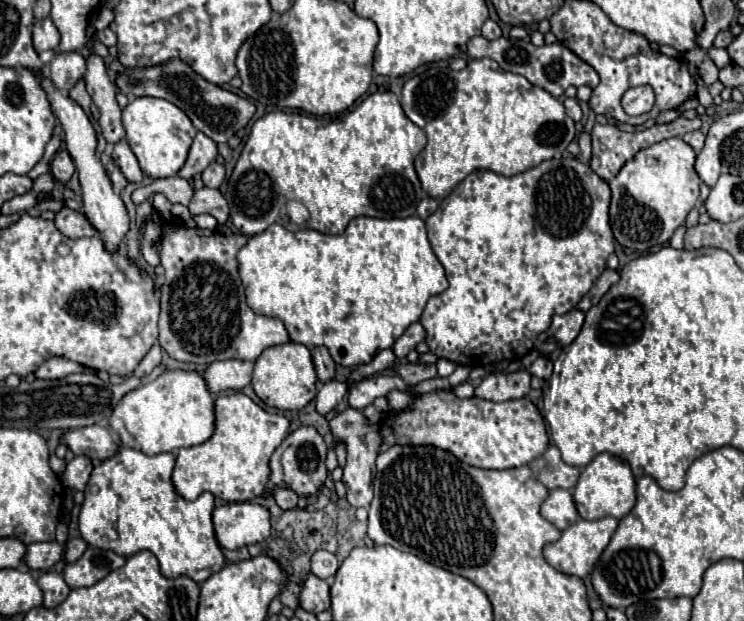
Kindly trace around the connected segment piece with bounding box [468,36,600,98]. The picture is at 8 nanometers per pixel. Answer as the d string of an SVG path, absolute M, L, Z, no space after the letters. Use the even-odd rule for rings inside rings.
M474 36L468 42L468 56L470 58L492 58L500 64L502 70L520 74L526 80L530 80L534 86L544 88L552 96L560 98L568 86L590 86L596 88L600 78L594 72L590 64L580 60L572 50L564 48L562 44L546 44L546 46L534 46L530 40L516 40L516 38L498 38L498 40L486 40L484 36Z

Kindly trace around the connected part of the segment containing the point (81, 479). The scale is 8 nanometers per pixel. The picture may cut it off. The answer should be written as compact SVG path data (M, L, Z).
M76 456L72 462L66 464L66 470L62 474L64 486L68 486L70 490L84 490L92 468L94 466L88 456Z

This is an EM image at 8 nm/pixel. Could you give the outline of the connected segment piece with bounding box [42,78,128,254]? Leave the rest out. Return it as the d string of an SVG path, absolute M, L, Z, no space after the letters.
M42 78L42 84L44 84L48 98L52 102L52 110L64 128L66 148L68 148L68 152L76 164L76 170L80 174L84 214L86 214L88 222L100 232L100 236L104 240L104 248L108 252L116 254L120 250L120 244L122 244L126 232L128 232L128 212L126 212L126 206L120 200L120 196L112 190L112 184L104 172L104 166L100 164L100 158L96 156L96 132L94 132L88 116L84 114L84 110L76 102L72 102L68 96L62 96L60 90L56 90L48 78Z

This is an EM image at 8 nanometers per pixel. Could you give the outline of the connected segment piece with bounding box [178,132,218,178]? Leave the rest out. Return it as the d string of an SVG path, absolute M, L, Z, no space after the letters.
M198 132L192 142L192 148L188 152L188 160L186 160L184 168L178 172L178 176L192 178L194 174L200 174L208 164L212 164L216 160L216 156L218 156L216 142L212 138L208 138L206 134Z

